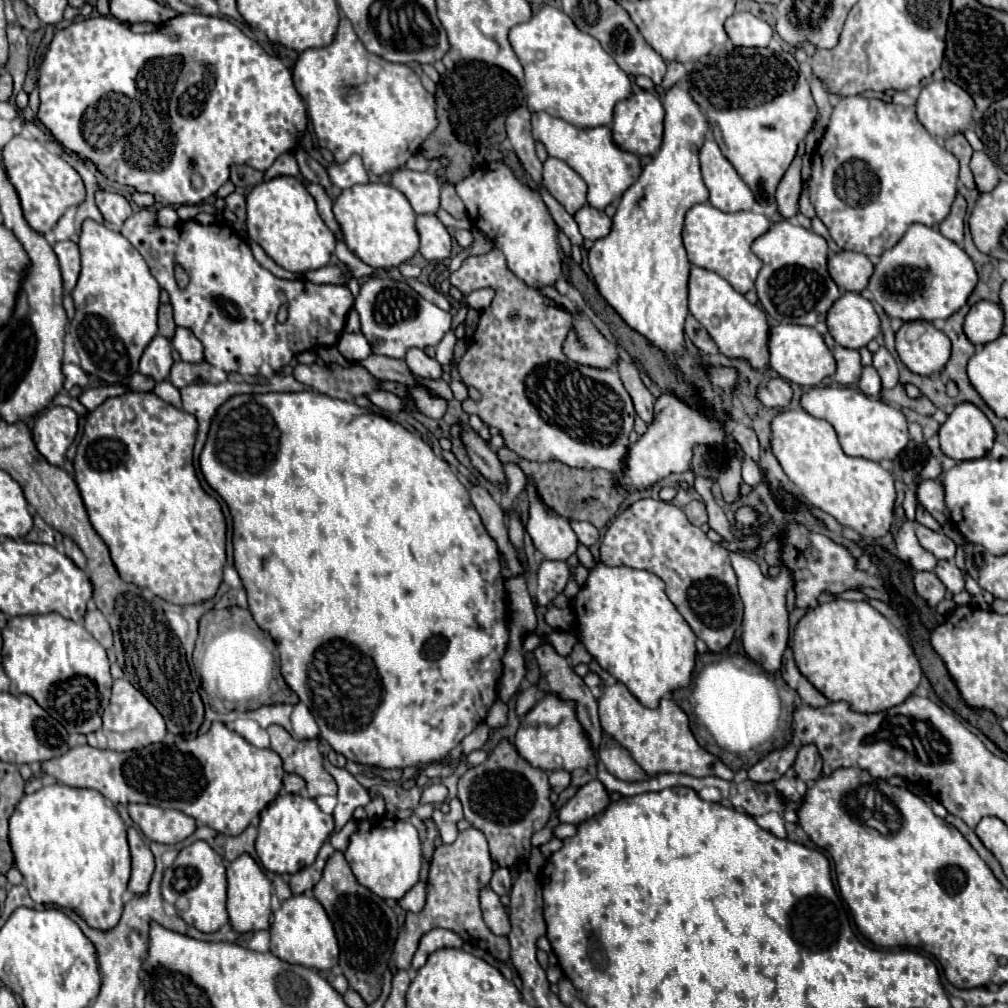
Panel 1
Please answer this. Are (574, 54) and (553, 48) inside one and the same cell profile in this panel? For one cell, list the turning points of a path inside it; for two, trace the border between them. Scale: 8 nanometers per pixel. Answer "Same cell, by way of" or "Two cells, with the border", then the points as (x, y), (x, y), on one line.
Same cell, by way of (564, 51)

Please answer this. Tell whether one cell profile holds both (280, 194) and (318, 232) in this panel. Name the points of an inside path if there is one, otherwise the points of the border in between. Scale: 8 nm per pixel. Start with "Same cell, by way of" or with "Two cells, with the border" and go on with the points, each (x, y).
Same cell, by way of (289, 200), (297, 216)

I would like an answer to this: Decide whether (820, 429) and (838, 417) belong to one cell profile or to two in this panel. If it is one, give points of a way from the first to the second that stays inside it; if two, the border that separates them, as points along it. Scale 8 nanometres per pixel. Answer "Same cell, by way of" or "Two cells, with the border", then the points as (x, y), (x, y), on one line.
Two cells, with the border (801, 407), (808, 414), (827, 420), (832, 424), (840, 441), (840, 446), (848, 456), (882, 463)

